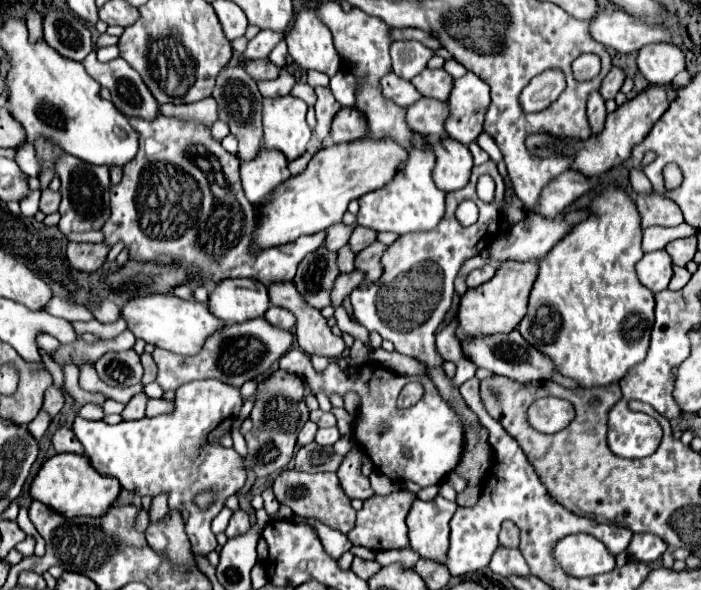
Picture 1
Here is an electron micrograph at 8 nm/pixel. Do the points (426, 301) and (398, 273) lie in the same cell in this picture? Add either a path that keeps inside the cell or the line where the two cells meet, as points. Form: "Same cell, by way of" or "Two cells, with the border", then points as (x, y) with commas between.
Same cell, by way of (410, 289)

